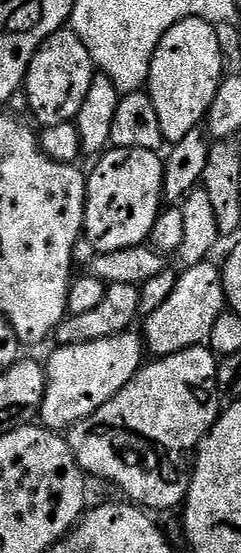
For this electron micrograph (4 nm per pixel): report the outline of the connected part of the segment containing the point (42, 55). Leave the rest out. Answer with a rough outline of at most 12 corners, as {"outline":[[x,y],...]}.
{"outline":[[71,29],[34,53],[22,89],[41,128],[73,122],[97,74]]}

